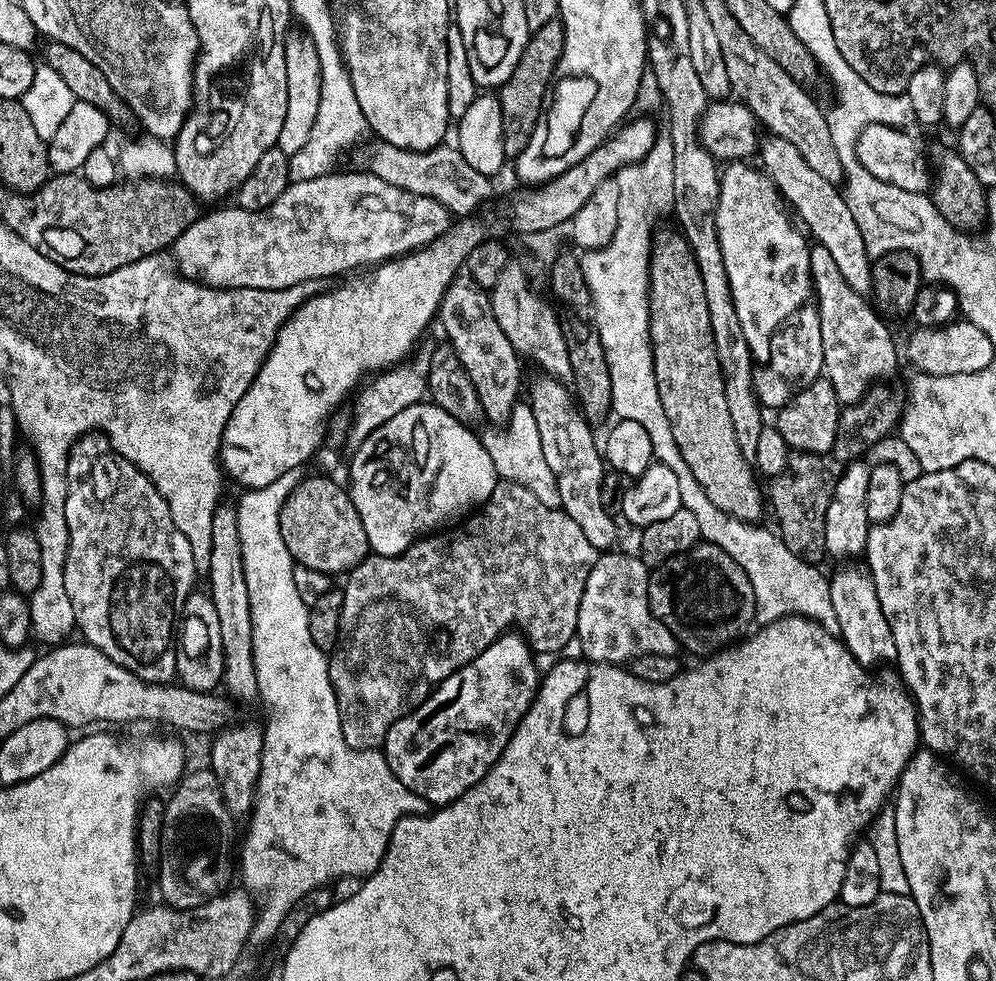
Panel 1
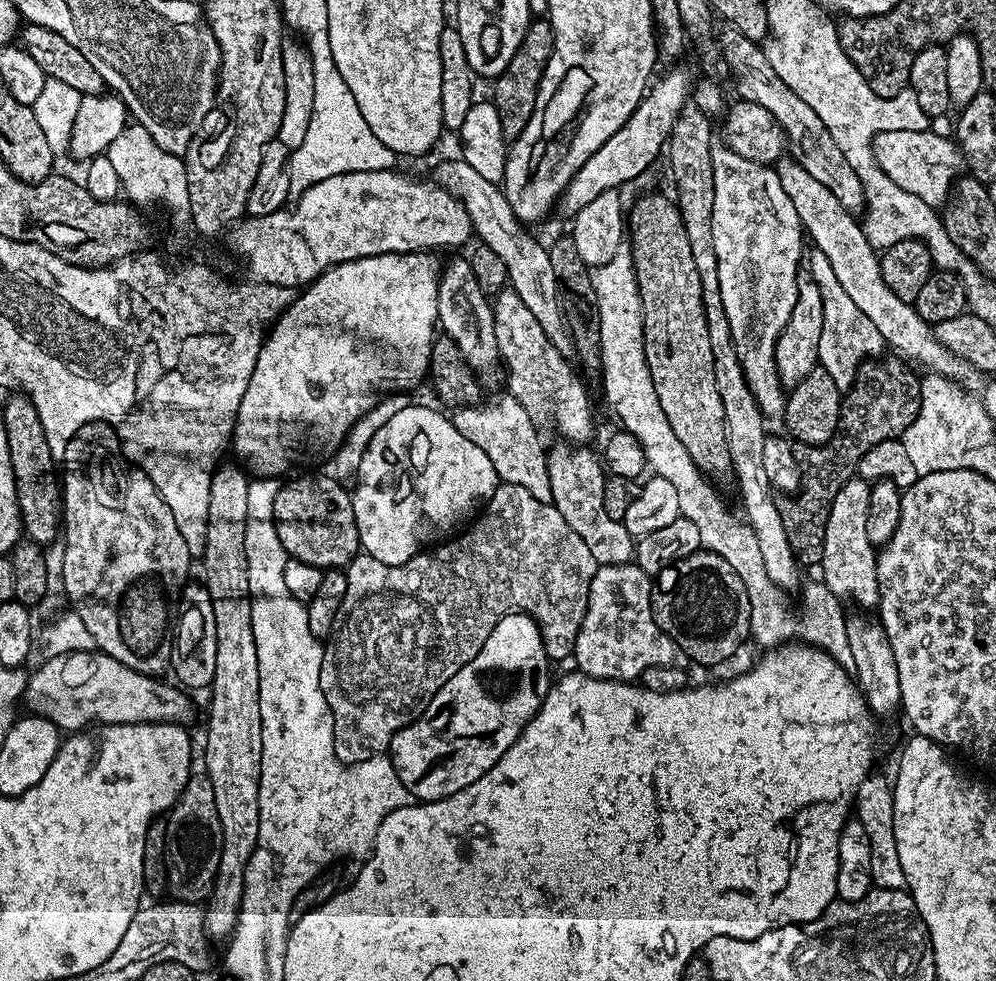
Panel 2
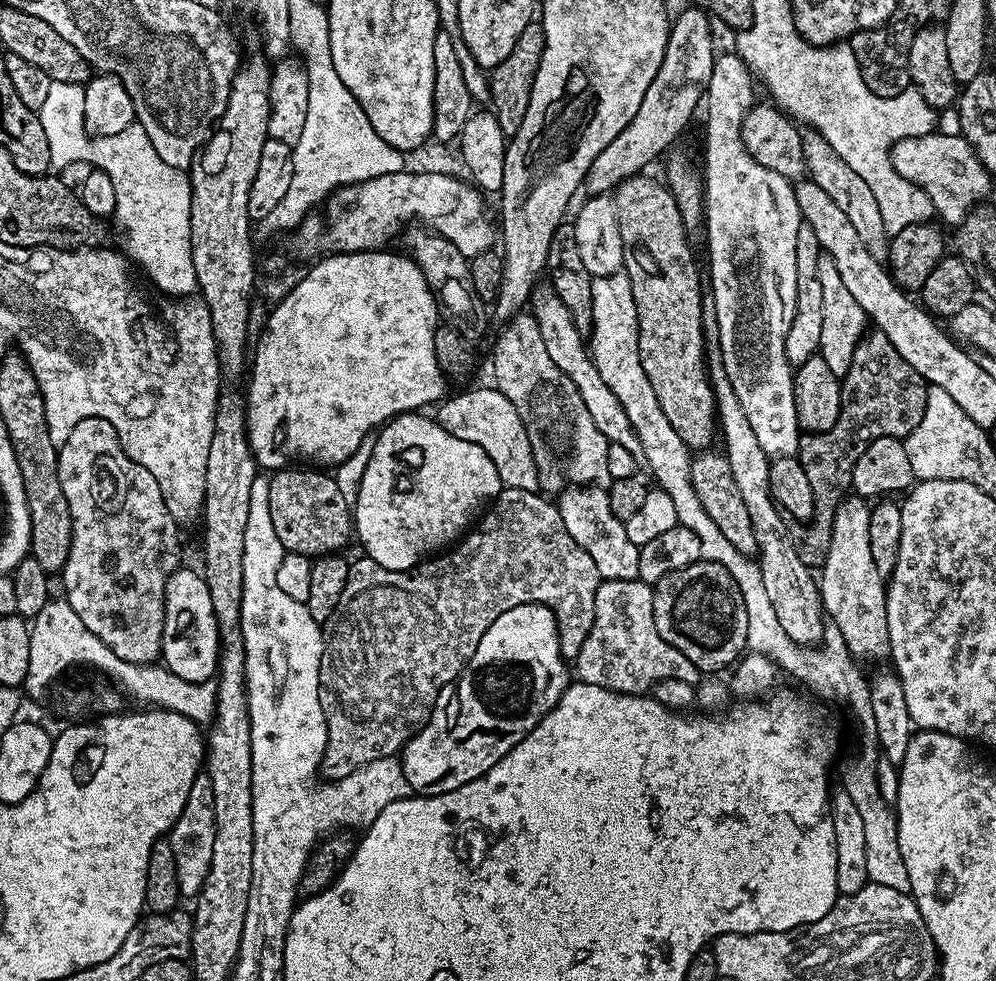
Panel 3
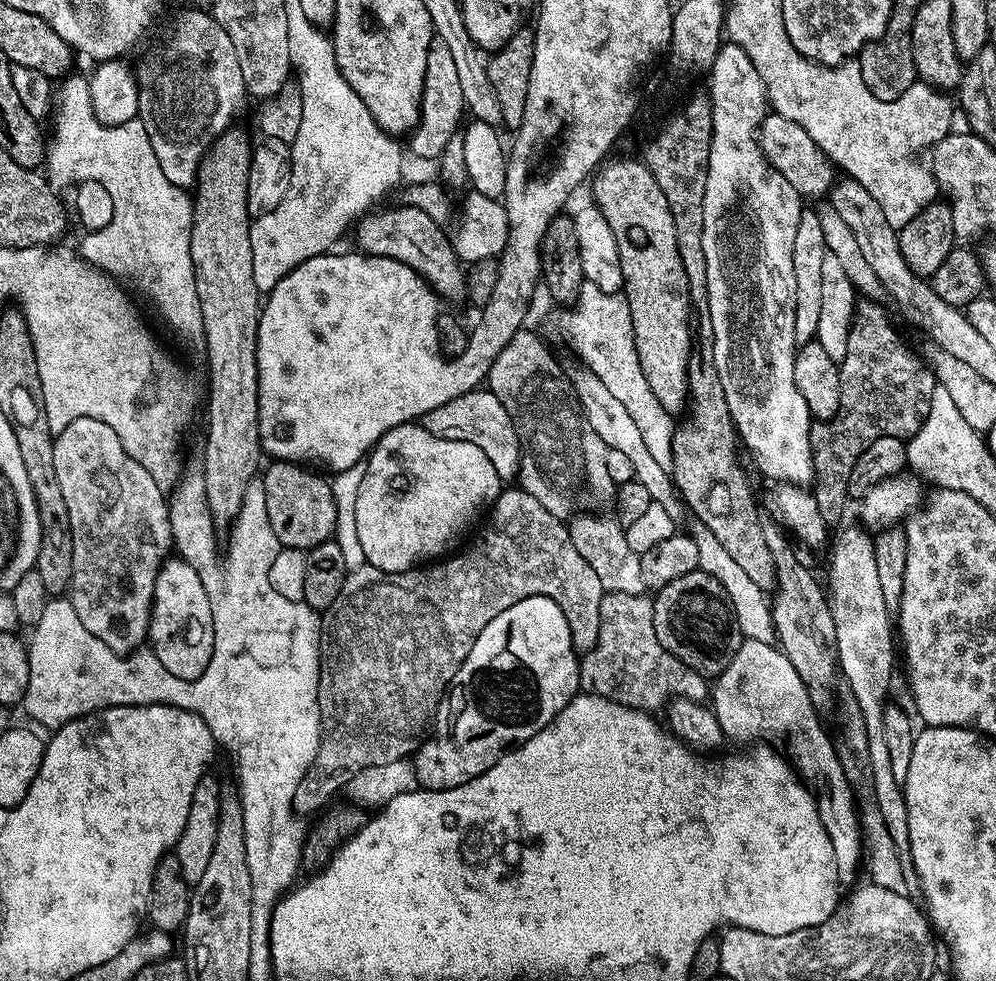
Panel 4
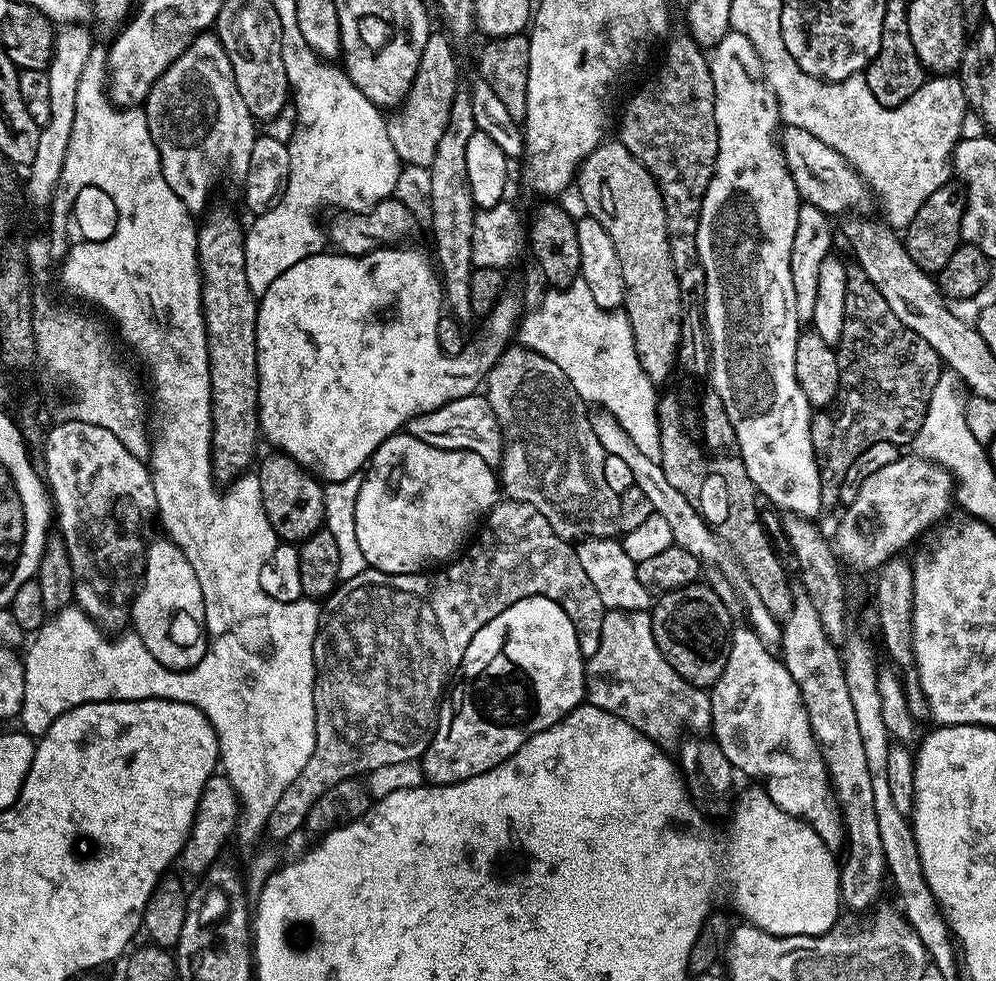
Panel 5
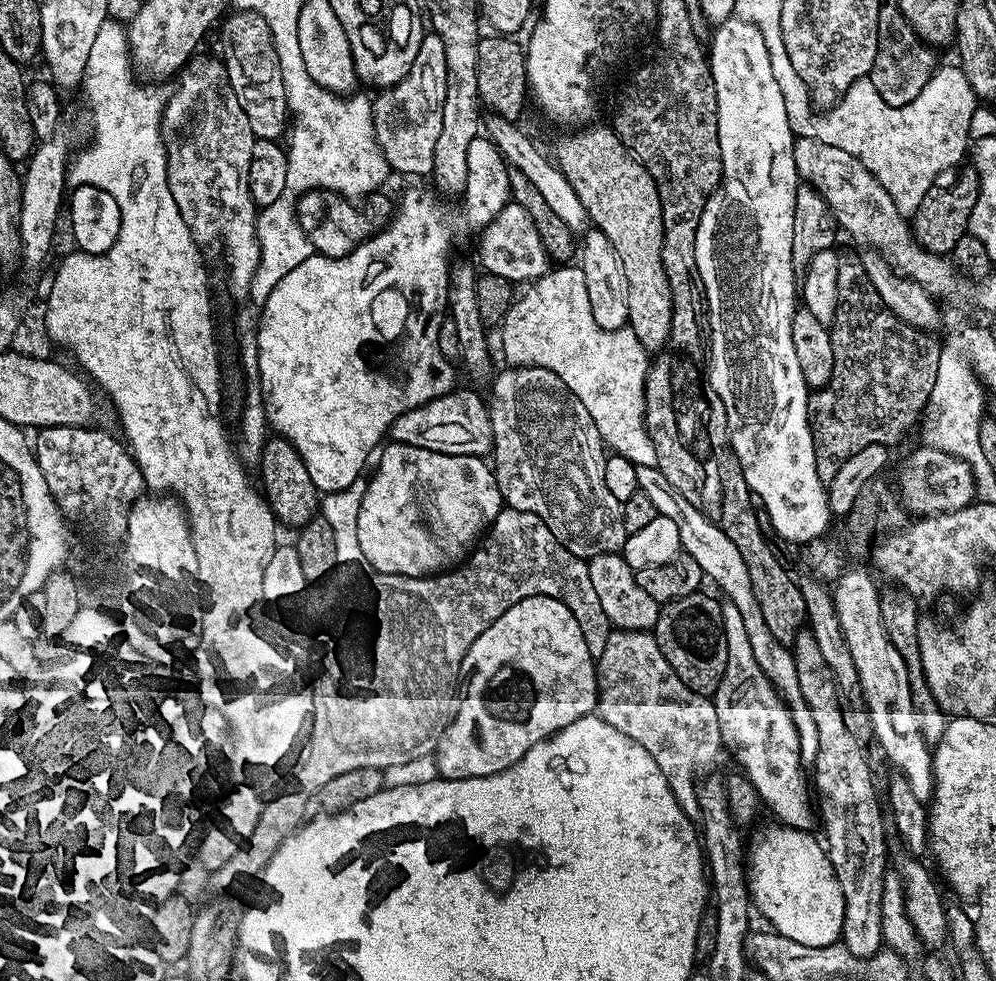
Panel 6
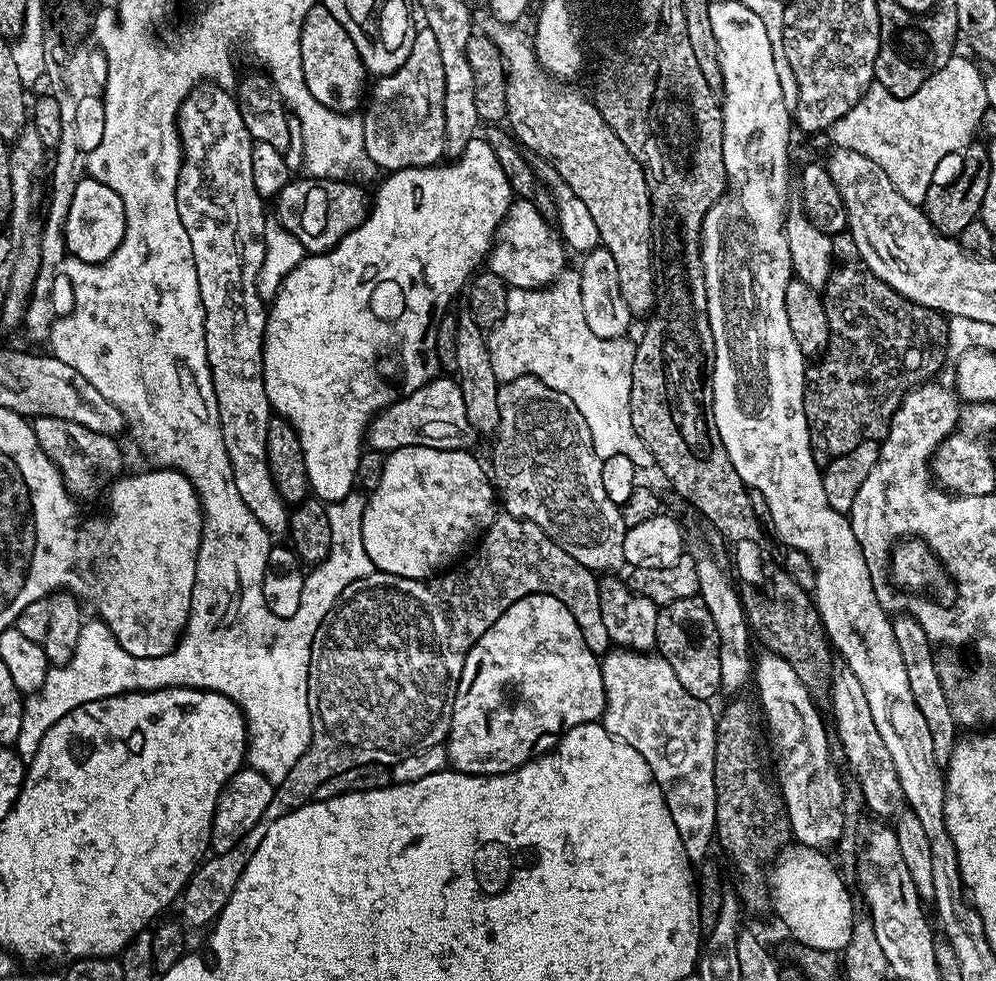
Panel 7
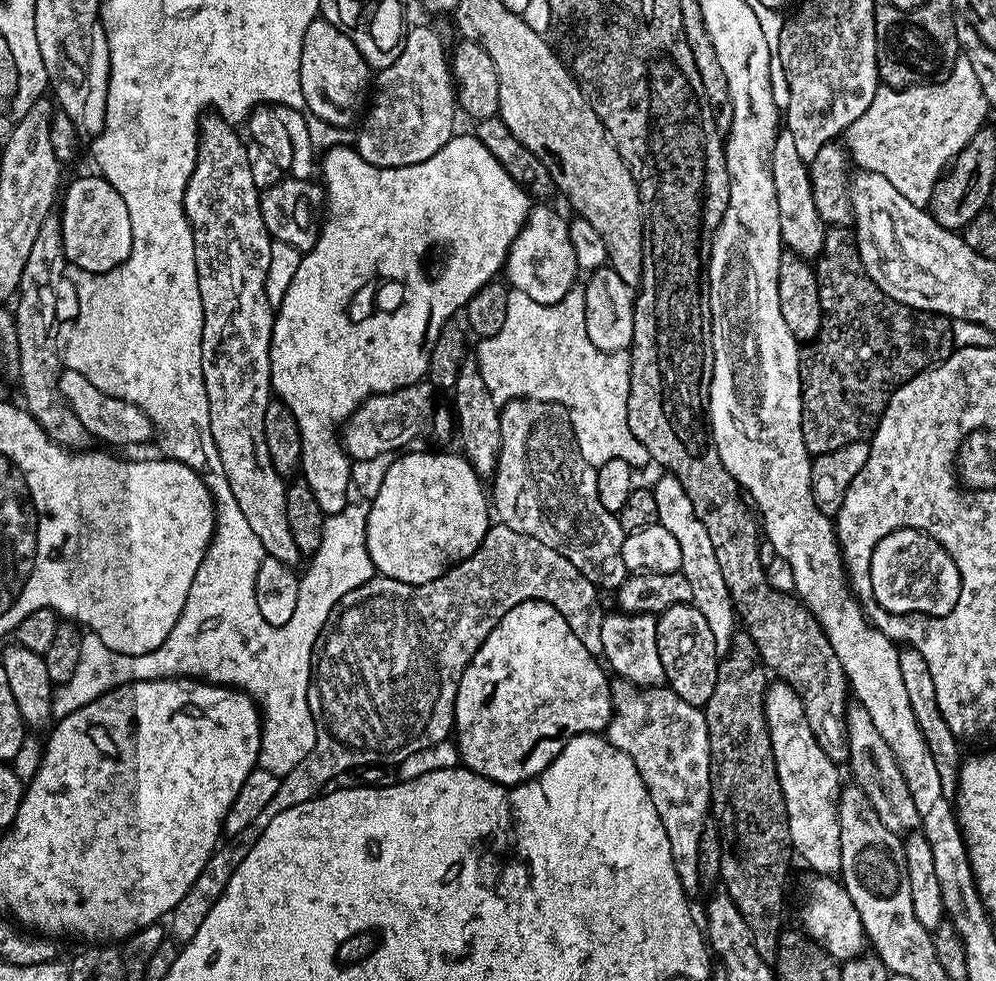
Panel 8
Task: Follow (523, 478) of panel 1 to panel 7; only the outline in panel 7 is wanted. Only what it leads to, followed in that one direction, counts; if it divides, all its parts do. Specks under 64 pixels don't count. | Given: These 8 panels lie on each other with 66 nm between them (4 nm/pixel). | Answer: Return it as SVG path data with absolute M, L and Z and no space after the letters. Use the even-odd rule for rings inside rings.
M437 378L423 384L414 394L395 400L390 406L377 412L368 425L366 444L379 454L387 454L406 446L430 446L431 448L463 449L468 436L473 435L466 418L466 402L462 402L462 390L455 379Z

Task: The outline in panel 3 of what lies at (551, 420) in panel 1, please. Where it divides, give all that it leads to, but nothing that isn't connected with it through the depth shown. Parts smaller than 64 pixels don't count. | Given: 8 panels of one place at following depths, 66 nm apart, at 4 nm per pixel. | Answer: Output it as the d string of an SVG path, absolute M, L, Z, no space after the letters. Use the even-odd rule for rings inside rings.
M569 486L559 493L558 507L559 520L566 526L577 549L592 559L589 560L591 567L598 570L601 581L637 579L640 545L630 542L624 521L614 518L610 498L603 487Z

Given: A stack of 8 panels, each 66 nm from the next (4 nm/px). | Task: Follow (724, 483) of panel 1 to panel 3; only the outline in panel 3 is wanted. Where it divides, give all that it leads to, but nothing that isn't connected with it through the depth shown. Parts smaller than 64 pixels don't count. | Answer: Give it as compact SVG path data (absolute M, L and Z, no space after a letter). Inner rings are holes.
M641 174L638 176L631 176L629 180L624 180L614 189L614 203L616 205L616 217L620 223L620 233L622 234L622 246L624 247L624 267L623 271L627 272L630 278L630 286L632 287L632 293L634 294L634 306L638 310L638 358L642 362L642 370L646 370L646 378L650 378L650 386L654 386L654 398L658 398L658 406L662 406L662 414L666 414L666 422L670 422L670 426L674 426L674 431L678 434L678 438L682 438L682 442L690 450L708 450L713 447L712 439L717 439L718 436L718 415L716 412L716 400L714 393L712 391L712 385L708 379L708 374L706 371L706 357L704 355L704 327L700 319L702 318L702 302L700 297L702 295L702 289L700 289L700 276L702 280L702 272L696 269L696 260L692 257L692 252L694 252L693 245L688 243L688 232L684 229L684 223L682 222L682 214L678 214L678 202L674 202L672 197L672 191L668 189L667 183L661 182L660 184L656 180L651 180L648 174Z

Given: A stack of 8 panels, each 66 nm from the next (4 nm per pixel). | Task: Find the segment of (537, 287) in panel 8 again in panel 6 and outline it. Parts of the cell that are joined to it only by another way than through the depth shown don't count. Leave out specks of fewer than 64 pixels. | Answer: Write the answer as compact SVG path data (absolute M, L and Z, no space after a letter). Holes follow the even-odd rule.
M515 202L508 205L497 216L483 225L480 236L480 264L484 272L498 274L513 282L531 282L544 275L550 268L548 248L538 238L538 230L534 230L534 222L530 222L530 214Z

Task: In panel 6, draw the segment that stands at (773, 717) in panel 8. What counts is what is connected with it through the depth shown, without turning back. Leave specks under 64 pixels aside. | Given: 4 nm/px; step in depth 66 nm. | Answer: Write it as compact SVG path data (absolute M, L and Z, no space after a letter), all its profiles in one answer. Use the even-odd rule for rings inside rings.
M638 464L635 467L639 491L644 492L650 502L654 502L659 515L670 518L670 522L678 526L681 549L687 556L694 558L698 566L702 566L709 581L713 580L720 587L719 595L738 609L742 626L746 626L746 638L750 638L750 650L754 650L754 659L757 660L758 666L762 666L762 674L766 674L772 687L779 692L780 699L788 706L798 734L801 757L808 762L815 761L818 754L818 730L814 726L814 718L810 715L810 706L806 706L802 698L802 686L798 686L796 658L792 655L789 645L778 642L778 638L770 634L770 626L766 626L766 618L762 618L762 606L758 606L758 598L754 598L754 586L750 586L750 570L746 570L746 562L738 546L734 546L734 542L730 542L724 531L709 516L702 514L702 510L686 502L686 498L682 498L682 494L678 494L678 490L674 490L674 486L666 482L659 468L650 464Z

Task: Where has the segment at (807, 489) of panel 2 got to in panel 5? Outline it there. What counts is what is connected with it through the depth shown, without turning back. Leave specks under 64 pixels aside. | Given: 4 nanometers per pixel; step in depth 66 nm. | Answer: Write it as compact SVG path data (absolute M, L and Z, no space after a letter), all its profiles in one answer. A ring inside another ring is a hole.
M859 266L848 268L846 318L842 322L840 342L835 345L835 349L840 371L840 391L836 393L835 406L817 411L812 417L812 445L820 471L818 500L828 508L840 504L840 487L848 477L850 466L854 466L858 454L862 454L862 450L869 448L875 440L888 440L897 446L911 445L926 418L931 392L942 380L942 361L934 346L930 346L926 338L918 338L910 326L902 326L902 322L898 322L898 314L886 306L886 298L878 294L874 282L866 278Z

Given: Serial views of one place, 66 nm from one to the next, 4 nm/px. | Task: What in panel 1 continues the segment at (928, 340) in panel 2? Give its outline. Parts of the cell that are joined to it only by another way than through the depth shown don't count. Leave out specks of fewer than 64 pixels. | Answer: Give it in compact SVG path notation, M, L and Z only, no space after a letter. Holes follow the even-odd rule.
M773 134L765 137L758 148L758 160L761 160L759 163L762 165L764 175L772 180L772 185L787 205L794 212L796 210L795 215L798 218L800 215L805 224L803 227L807 229L810 236L812 231L811 239L815 243L826 246L826 250L830 250L830 258L834 258L842 278L846 278L846 282L854 291L861 294L871 293L872 260L864 245L862 230L854 218L852 208L844 198L843 191L837 185L826 182L826 178L822 178L822 174L818 174L806 162L806 158L802 158L802 154L798 154L793 144L786 142L786 138Z

